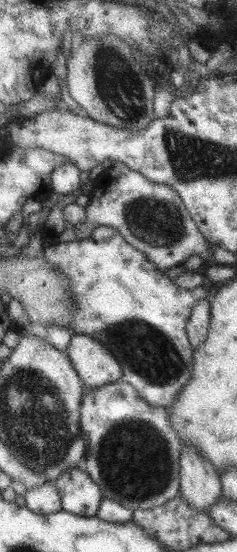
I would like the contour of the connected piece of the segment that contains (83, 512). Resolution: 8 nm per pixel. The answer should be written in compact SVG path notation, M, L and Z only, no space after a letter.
M69 467L54 482L61 497L62 510L86 517L96 515L103 500L102 492L84 467Z

